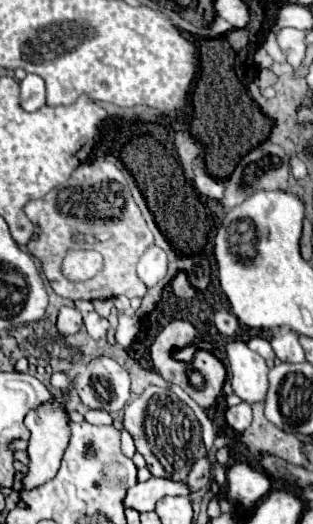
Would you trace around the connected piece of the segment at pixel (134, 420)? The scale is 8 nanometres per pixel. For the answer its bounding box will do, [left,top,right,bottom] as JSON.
[124,385,202,481]

